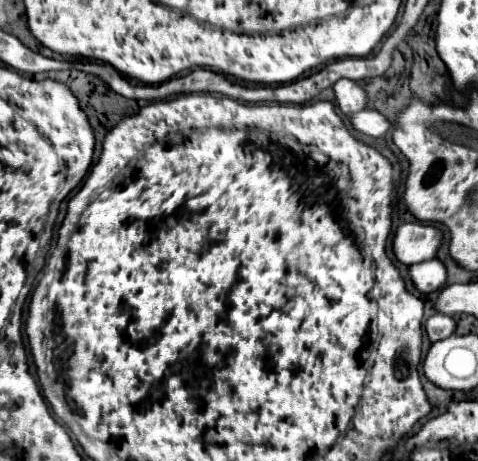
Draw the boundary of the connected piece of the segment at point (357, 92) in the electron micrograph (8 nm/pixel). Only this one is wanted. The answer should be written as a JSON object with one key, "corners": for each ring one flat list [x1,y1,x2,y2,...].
{"corners":[[338,80,332,84,334,104,342,114,354,114,366,108,366,92,354,80]]}

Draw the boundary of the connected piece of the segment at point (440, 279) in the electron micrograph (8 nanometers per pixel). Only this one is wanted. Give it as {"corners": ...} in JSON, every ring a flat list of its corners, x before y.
{"corners":[[428,260,428,262,418,262,408,268,408,276,414,284,414,288,422,294,432,294,446,286,446,268,440,260]]}

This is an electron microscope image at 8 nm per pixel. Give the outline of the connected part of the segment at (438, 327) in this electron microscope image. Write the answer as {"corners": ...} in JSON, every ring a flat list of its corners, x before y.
{"corners":[[434,314,426,320,426,334,430,342,448,338,454,332,454,328,456,328,456,322,446,314]]}

